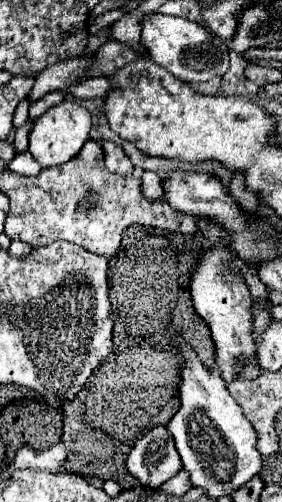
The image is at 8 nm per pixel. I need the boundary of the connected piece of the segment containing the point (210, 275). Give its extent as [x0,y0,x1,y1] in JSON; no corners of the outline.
[190,246,254,382]

